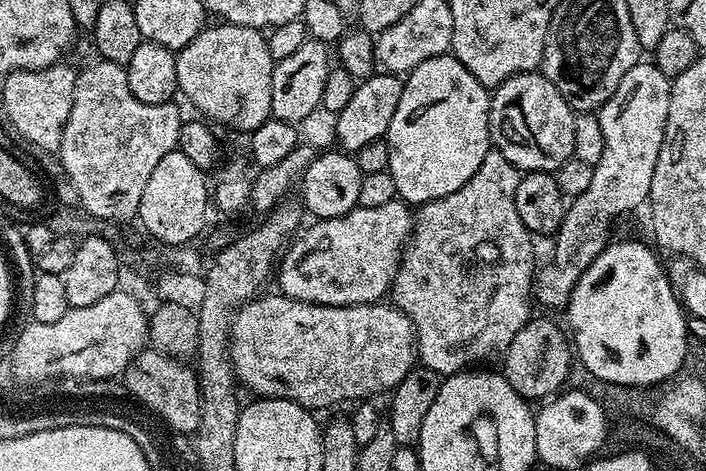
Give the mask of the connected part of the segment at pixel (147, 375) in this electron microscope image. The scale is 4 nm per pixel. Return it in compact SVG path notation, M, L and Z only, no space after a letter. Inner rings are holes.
M145 350L129 362L122 373L122 381L138 403L161 416L174 431L192 434L200 424L200 381L197 369L184 364L187 363L155 350Z

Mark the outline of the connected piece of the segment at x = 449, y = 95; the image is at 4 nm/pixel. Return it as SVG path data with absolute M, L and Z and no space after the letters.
M445 54L426 58L422 66L407 73L404 80L402 98L398 98L398 110L394 110L394 118L390 118L388 127L388 149L390 162L388 173L394 178L394 186L399 199L412 206L419 206L446 198L446 194L454 194L482 166L482 158L490 151L490 137L488 135L488 106L490 103L489 89L462 66L455 56Z

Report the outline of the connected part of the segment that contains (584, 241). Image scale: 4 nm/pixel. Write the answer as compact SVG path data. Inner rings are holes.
M641 62L628 71L626 78L618 82L618 90L598 109L602 134L606 137L602 153L605 163L593 167L590 190L567 205L560 231L554 236L556 249L552 252L552 264L545 268L543 265L534 276L534 296L539 303L541 300L548 308L567 309L578 278L586 274L586 266L608 247L612 223L647 201L650 182L654 182L654 166L658 166L658 150L662 150L662 138L666 134L671 93L670 77L662 74L656 63Z

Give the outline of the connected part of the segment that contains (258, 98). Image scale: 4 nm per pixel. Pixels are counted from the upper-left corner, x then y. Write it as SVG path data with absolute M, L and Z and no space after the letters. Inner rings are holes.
M227 22L217 25L206 26L198 35L194 36L193 41L188 42L176 53L177 89L201 112L197 113L205 121L211 122L213 125L229 124L230 127L244 132L243 134L250 134L272 116L271 91L273 90L275 60L270 54L267 37L261 29Z

